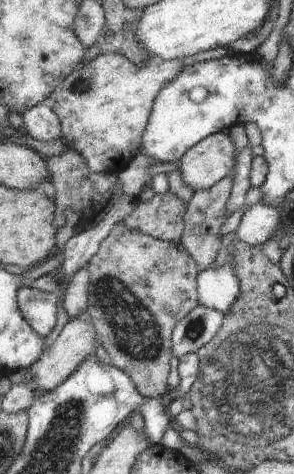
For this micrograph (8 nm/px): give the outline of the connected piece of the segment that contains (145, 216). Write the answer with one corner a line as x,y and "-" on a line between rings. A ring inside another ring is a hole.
167,191
165,195
155,193
149,201
139,200
131,215
123,221
131,231
141,231
155,239
180,245
187,207
188,203
173,195
173,191

